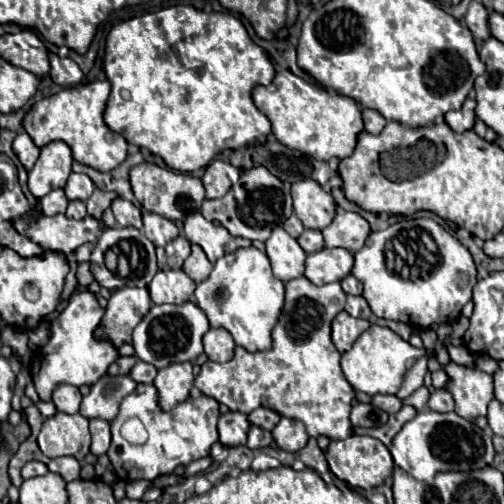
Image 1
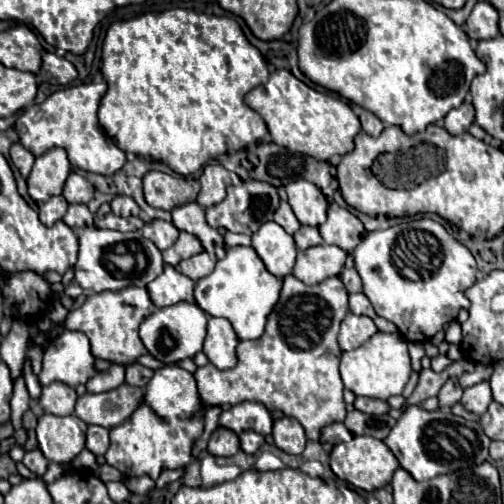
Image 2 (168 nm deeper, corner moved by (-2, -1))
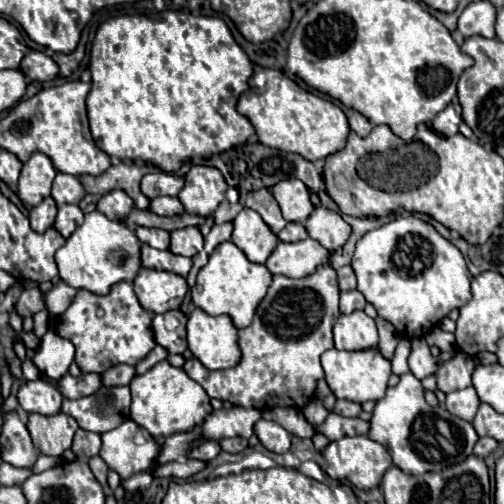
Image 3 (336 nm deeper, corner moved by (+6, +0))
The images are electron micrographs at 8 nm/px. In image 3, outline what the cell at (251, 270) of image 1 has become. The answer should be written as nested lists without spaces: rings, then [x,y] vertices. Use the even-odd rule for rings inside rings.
[[[232,241],[222,243],[210,255],[210,261],[198,271],[196,285],[190,289],[192,303],[206,311],[208,315],[228,315],[236,329],[244,329],[252,323],[256,307],[264,299],[268,285],[272,283],[272,273],[266,265],[252,263],[244,257],[244,251],[238,249]]]

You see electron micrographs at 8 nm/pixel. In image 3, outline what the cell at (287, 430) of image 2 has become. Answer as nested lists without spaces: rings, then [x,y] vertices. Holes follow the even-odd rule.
[[[260,419],[256,423],[256,435],[260,431],[260,443],[272,451],[272,453],[286,453],[290,449],[290,441],[292,441],[292,435],[278,423],[274,421],[266,421],[266,419]]]

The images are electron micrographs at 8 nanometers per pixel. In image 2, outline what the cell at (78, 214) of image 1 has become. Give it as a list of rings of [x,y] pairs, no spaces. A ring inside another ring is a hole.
[[[70,204],[68,212],[64,216],[64,222],[72,230],[82,230],[84,226],[92,226],[94,224],[94,214],[88,210],[86,204]]]

